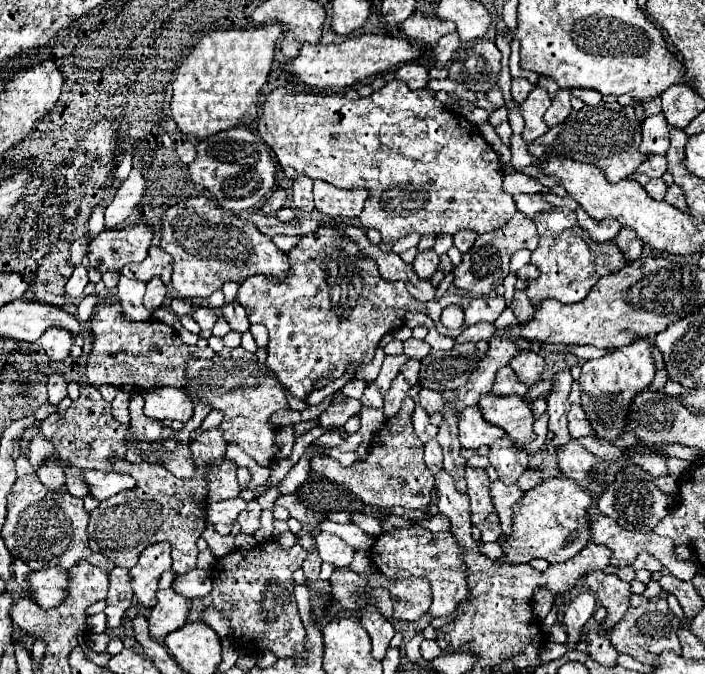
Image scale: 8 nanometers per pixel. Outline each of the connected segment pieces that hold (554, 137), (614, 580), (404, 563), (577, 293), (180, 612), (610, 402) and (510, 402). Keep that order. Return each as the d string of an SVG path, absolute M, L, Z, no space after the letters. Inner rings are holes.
M601 102L597 106L583 106L579 112L571 112L563 124L553 126L545 136L531 142L527 150L539 162L547 160L547 156L589 162L601 168L609 182L619 182L647 158L637 150L639 142L641 122L635 118L635 110L631 106Z
M591 570L585 574L587 586L593 590L597 600L607 608L607 618L603 620L603 628L607 630L617 620L621 620L623 612L629 606L629 584L621 582L615 574L605 574L603 570Z
M419 524L411 528L395 528L381 534L373 548L371 560L379 572L389 580L395 578L427 578L431 582L432 604L429 614L451 614L469 596L467 588L467 564L463 564L463 546L451 536L451 532L433 534Z
M551 208L537 214L535 226L539 232L539 246L531 254L531 264L539 268L539 278L531 280L525 290L533 304L545 298L555 298L565 304L579 302L587 296L587 292L601 276L613 274L627 264L621 250L613 242L605 242L599 244L599 266L597 266L595 250L587 244L587 240L579 236L585 232L577 226L577 216L569 208Z
M173 588L157 590L157 604L151 608L149 616L149 634L155 640L165 638L169 632L179 630L187 624L191 600Z
M639 336L639 340L633 340L629 346L615 348L615 352L609 352L597 360L587 360L583 364L583 374L579 378L581 406L597 436L611 440L625 432L625 414L633 396L641 390L647 390L655 376L655 360L651 348L653 342Z
M489 392L487 396L479 398L479 408L489 424L503 428L511 436L511 440L519 442L521 446L529 444L535 438L533 434L535 418L529 404L523 398L495 396Z

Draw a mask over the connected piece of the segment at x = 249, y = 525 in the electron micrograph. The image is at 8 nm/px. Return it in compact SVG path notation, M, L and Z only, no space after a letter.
M257 500L247 502L247 508L237 518L237 522L241 526L241 532L255 534L255 530L259 528L259 518L261 518L261 506L259 506L259 502Z

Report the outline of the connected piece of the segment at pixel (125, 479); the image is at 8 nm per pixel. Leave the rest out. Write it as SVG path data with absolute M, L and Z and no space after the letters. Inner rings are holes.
M83 470L83 480L89 486L89 496L95 500L107 500L123 490L135 488L135 480L131 476L117 472Z

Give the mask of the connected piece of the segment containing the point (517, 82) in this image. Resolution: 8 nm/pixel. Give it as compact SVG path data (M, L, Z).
M515 78L513 80L513 84L511 84L511 94L513 94L513 98L521 104L525 98L527 98L527 94L531 92L531 84L527 82L527 80L523 80L523 78Z

